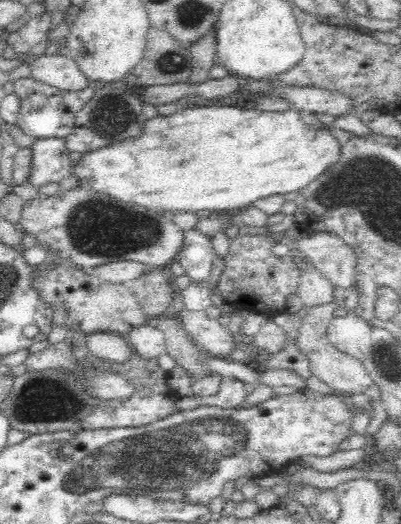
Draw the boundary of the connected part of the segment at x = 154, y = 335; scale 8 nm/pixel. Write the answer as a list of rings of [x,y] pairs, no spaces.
[[[144,323],[134,327],[127,335],[128,342],[142,359],[159,358],[166,350],[165,336],[155,325]]]

